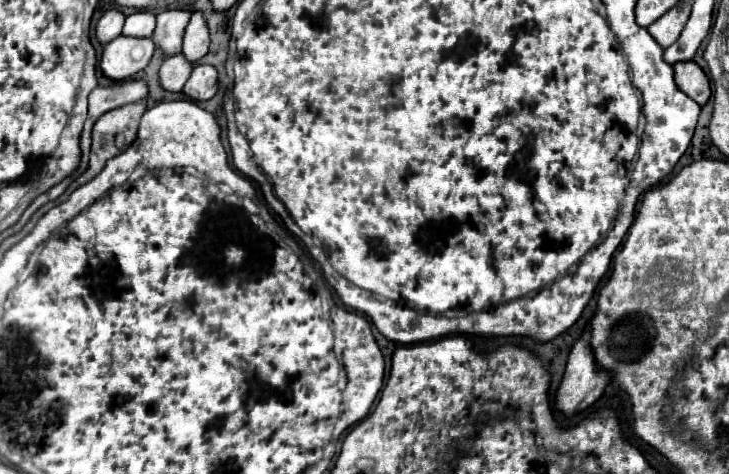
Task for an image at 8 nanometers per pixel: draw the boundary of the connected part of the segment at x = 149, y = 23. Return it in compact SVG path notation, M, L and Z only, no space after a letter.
M135 12L127 18L123 34L125 36L151 36L155 18L157 16L153 12Z

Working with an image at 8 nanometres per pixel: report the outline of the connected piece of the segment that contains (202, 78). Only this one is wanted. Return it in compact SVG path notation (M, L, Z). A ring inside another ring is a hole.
M195 66L183 92L193 100L211 100L219 90L219 72L213 66Z

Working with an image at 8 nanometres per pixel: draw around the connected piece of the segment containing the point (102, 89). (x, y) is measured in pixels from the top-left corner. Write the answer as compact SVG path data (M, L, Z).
M121 80L121 82L111 82L109 86L97 86L91 94L89 94L89 118L85 122L83 134L81 134L81 150L91 150L91 128L97 122L99 116L103 116L105 112L113 110L113 108L121 108L125 104L137 102L141 98L145 98L149 94L149 84L147 80L137 80L137 82L129 82L129 80Z

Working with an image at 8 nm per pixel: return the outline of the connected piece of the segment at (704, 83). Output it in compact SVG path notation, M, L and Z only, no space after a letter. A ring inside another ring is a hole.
M677 62L673 64L673 70L679 90L685 92L699 106L705 106L705 102L711 96L709 78L705 76L705 72L695 62Z

